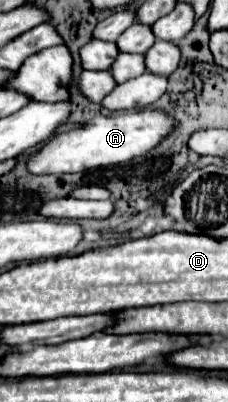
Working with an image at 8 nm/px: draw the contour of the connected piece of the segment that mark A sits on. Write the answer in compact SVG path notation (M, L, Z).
M156 109L118 111L116 115L110 117L96 115L78 129L52 135L42 145L40 151L26 157L26 169L32 175L46 175L46 173L78 173L86 169L116 165L156 147L172 131L172 125L174 119Z

